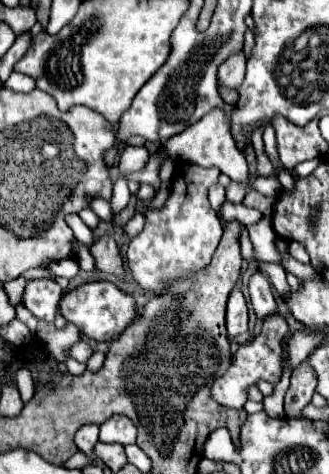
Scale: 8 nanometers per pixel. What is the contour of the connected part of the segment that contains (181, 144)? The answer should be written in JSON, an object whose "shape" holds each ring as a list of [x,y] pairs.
{"shape":[[[211,110],[211,114],[205,114],[199,122],[195,122],[195,126],[189,126],[187,130],[183,130],[183,134],[175,134],[175,138],[169,138],[167,142],[163,142],[149,158],[149,164],[145,166],[145,170],[132,174],[128,180],[135,180],[141,184],[151,184],[155,188],[155,196],[159,192],[159,176],[157,170],[163,162],[163,158],[171,158],[171,160],[187,160],[187,162],[195,162],[199,166],[217,166],[223,174],[227,174],[233,182],[241,182],[241,184],[249,184],[249,168],[247,168],[247,160],[245,156],[237,150],[235,140],[229,132],[229,118],[223,110]]]}

